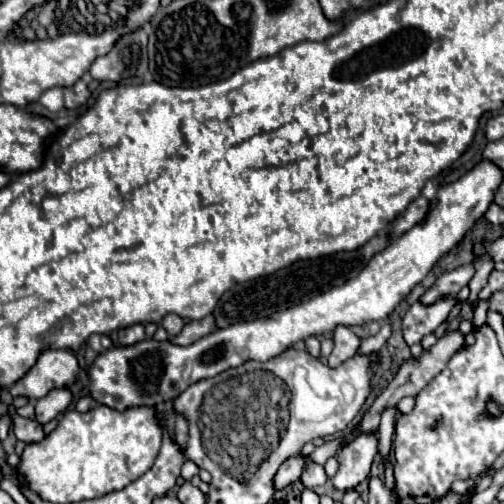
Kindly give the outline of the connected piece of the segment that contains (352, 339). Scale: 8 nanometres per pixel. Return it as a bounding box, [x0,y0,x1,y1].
[327,326,361,368]

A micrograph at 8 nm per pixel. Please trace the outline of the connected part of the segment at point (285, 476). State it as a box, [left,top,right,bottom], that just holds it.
[273,454,303,490]

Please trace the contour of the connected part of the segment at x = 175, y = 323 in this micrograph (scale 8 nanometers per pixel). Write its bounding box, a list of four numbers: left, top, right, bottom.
[161,314,183,336]

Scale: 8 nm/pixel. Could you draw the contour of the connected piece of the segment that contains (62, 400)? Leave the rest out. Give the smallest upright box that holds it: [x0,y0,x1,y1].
[35,388,73,424]

